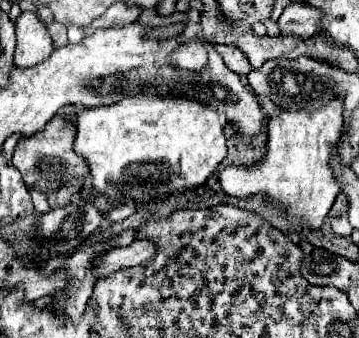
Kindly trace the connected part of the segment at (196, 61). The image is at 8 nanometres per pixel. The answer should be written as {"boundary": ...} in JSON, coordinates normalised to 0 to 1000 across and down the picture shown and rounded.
{"boundary":[[[532,121],[532,127],[515,127],[515,133],[493,139],[476,157],[476,186],[499,204],[554,210],[577,192],[577,151],[560,133],[560,121]]]}

